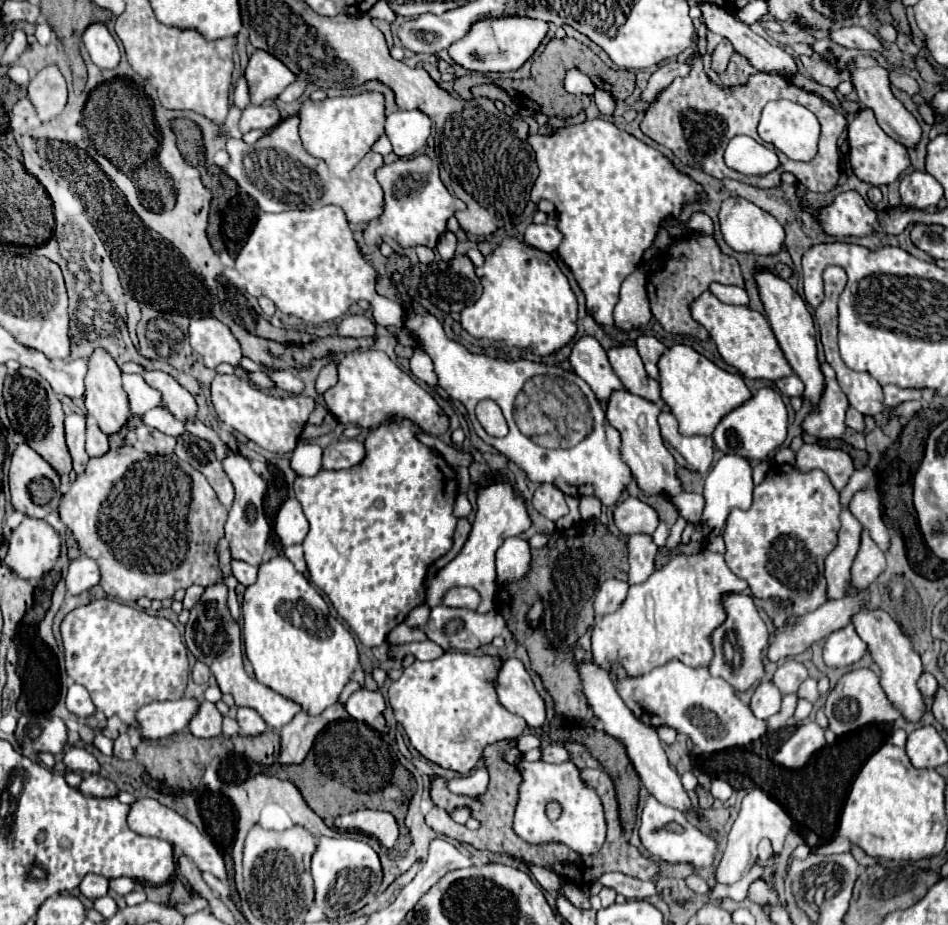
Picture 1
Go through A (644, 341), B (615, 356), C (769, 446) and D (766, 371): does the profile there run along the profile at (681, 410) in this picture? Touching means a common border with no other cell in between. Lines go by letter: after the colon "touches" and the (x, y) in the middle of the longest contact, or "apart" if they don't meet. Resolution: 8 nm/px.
A: touches (657, 362)
B: touches (659, 391)
C: touches (729, 412)
D: touches (738, 373)

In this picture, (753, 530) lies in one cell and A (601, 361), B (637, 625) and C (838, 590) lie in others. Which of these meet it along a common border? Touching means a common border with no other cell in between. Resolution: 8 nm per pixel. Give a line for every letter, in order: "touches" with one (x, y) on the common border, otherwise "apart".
A: apart
B: touches (733, 572)
C: touches (830, 552)

